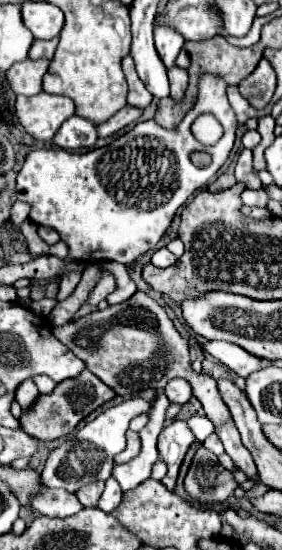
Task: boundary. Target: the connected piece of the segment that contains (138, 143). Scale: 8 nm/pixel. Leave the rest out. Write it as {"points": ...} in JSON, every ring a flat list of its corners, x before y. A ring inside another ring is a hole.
{"points":[[204,74,200,82,196,106,172,130,162,128,156,120,146,120,104,148,82,154,34,150,26,156,18,172,16,196,20,202,32,206,32,222,54,228,68,244,70,252,66,260,134,262,158,244,188,196,220,170,234,146,236,118,226,100,226,84,210,74],[202,114,214,114,224,128,224,136,214,146,202,146,190,132,192,122],[194,152,210,154,210,166,196,168,190,160]]}

